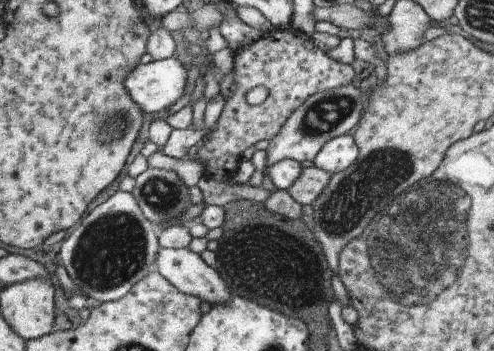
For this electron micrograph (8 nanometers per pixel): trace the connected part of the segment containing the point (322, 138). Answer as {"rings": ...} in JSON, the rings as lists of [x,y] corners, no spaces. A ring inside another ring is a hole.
{"rings":[[[352,83],[333,87],[332,89],[322,90],[315,94],[309,95],[306,99],[297,105],[296,109],[288,116],[288,119],[283,123],[283,126],[279,129],[279,132],[268,140],[267,148],[264,150],[267,156],[267,161],[264,169],[261,171],[264,174],[264,170],[274,162],[281,159],[293,159],[300,163],[302,160],[312,160],[317,154],[317,151],[327,142],[329,139],[335,138],[339,135],[345,135],[345,132],[349,128],[356,126],[361,113],[366,107],[367,93],[363,93],[361,88]]]}

